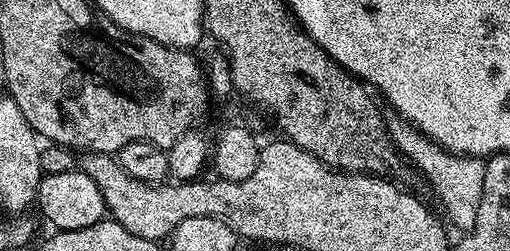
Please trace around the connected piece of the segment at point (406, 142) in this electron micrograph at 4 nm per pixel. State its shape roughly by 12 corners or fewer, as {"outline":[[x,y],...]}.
{"outline":[[402,118],[391,142],[427,175],[463,230],[477,222],[485,163],[456,156]]}

